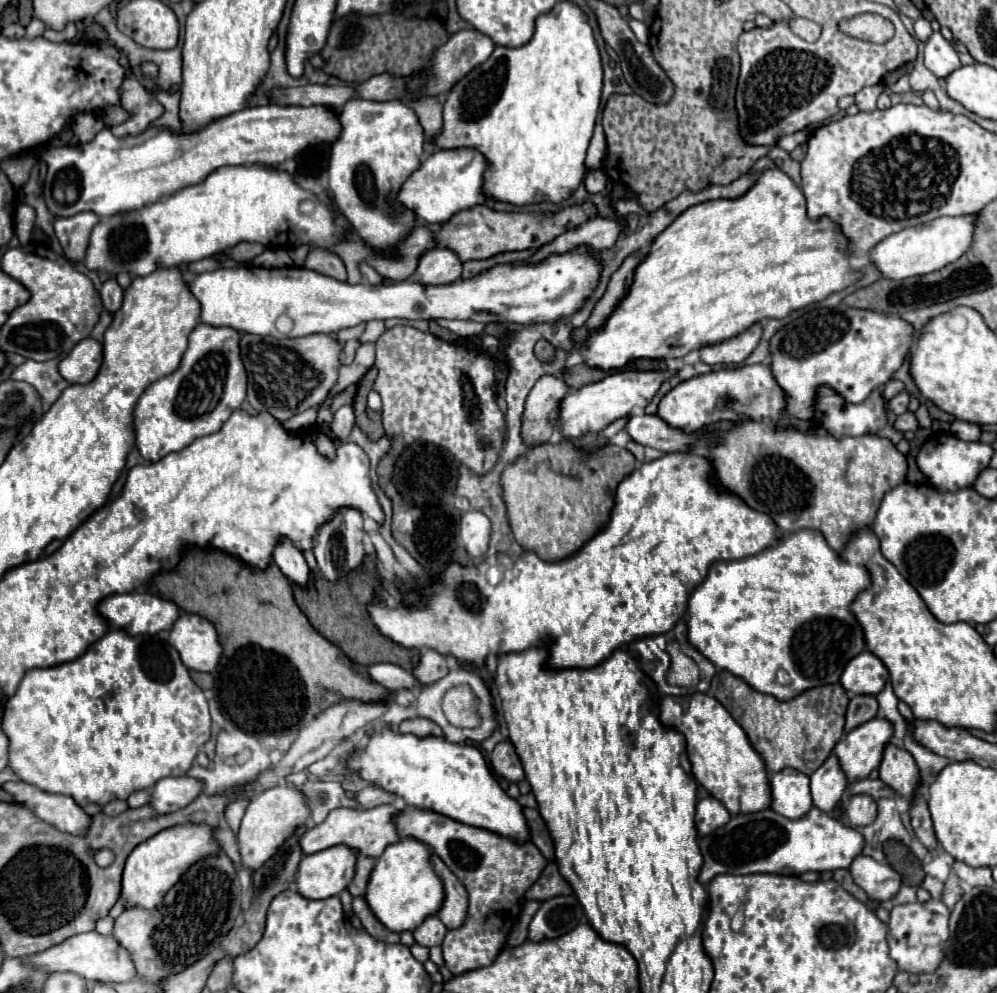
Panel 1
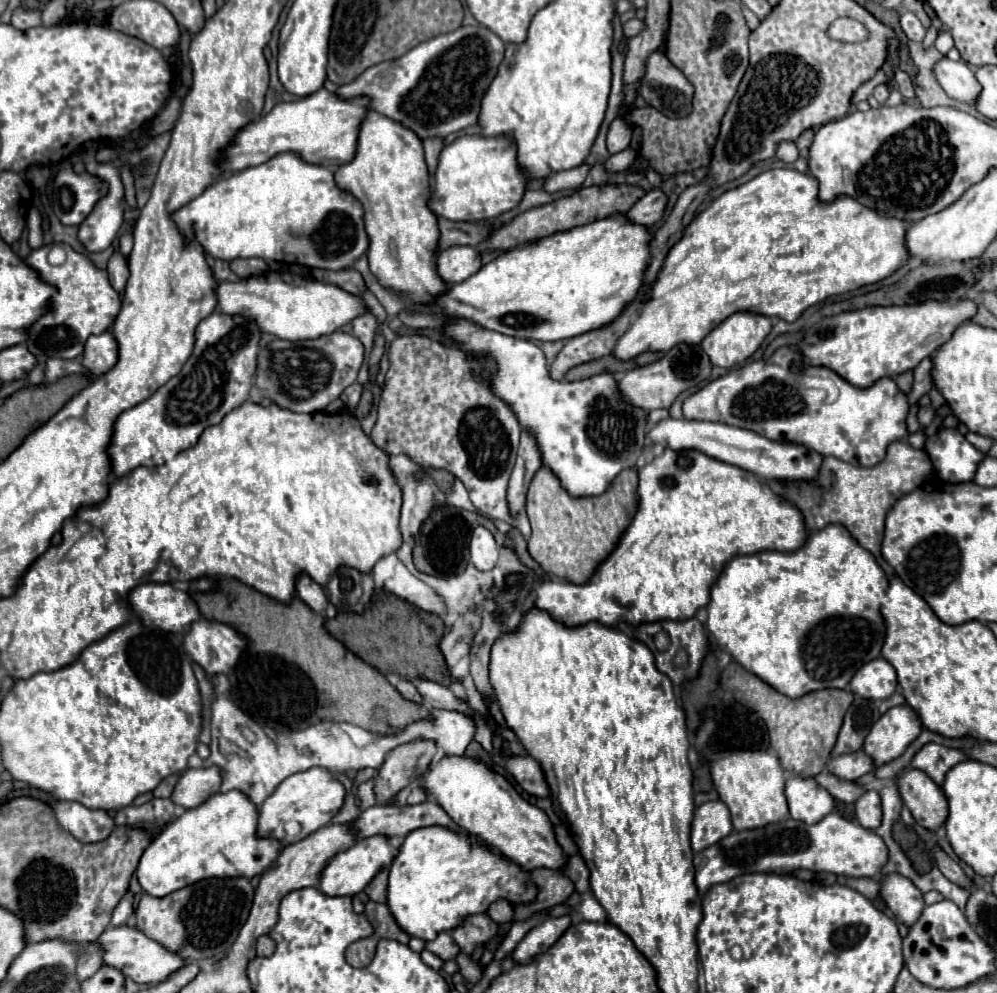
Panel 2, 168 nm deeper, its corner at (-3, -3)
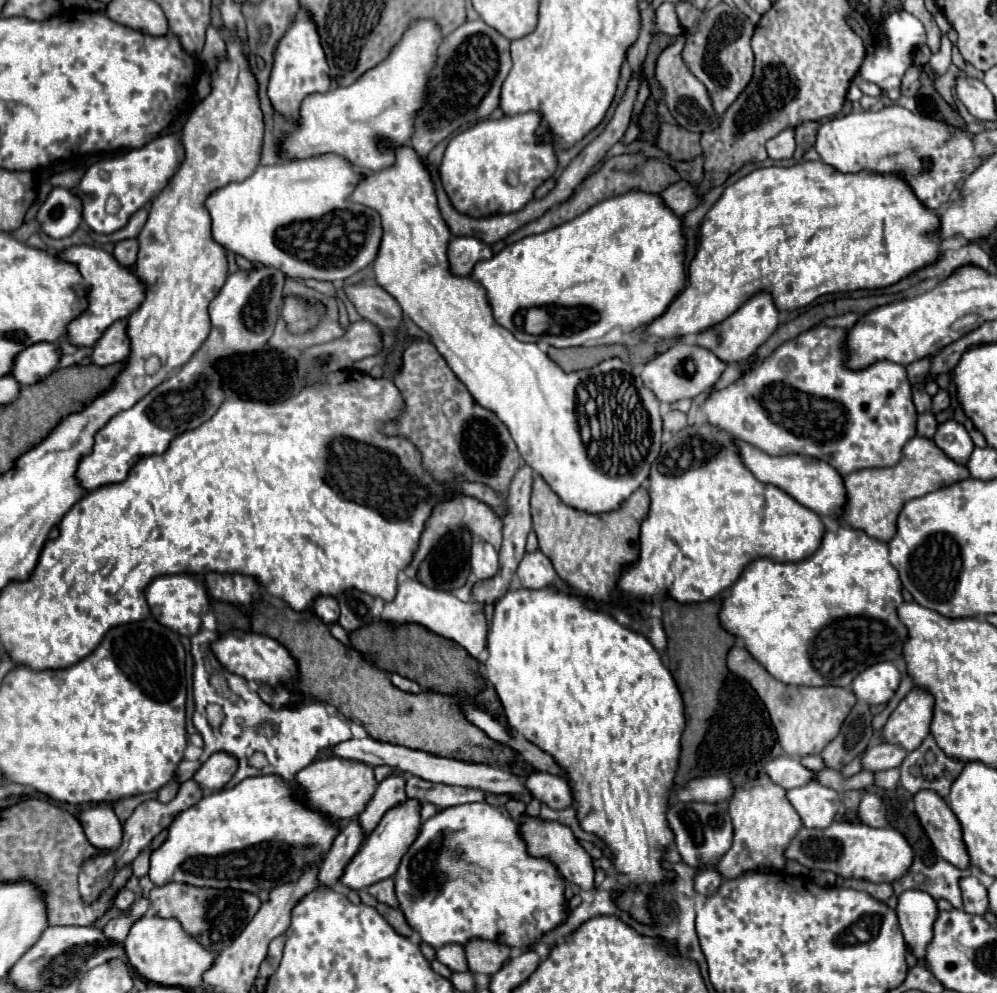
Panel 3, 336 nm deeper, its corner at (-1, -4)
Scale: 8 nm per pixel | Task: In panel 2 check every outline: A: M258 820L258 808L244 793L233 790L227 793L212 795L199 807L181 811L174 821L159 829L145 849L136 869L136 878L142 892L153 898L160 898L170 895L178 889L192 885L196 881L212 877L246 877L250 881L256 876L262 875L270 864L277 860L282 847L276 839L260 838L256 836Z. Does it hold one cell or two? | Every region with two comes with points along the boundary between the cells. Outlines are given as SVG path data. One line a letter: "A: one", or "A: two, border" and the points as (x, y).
A: one

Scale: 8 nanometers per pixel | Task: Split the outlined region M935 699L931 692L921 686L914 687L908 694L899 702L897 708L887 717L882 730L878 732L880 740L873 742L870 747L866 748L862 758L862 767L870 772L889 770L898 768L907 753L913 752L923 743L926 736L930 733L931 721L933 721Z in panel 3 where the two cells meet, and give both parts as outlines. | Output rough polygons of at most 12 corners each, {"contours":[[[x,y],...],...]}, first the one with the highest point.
{"contours":[[[914,687],[887,717],[880,740],[913,752],[930,733],[934,704]],[[882,740],[862,755],[864,770],[898,768],[908,753]]]}

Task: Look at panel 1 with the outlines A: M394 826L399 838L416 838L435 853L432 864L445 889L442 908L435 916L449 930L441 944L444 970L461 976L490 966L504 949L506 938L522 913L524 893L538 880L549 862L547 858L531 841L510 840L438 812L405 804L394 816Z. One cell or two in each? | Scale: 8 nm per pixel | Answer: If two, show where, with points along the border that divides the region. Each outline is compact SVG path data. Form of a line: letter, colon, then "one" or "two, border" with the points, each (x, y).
A: two, border (435, 855), (465, 887), (468, 899), (463, 924), (449, 930)

